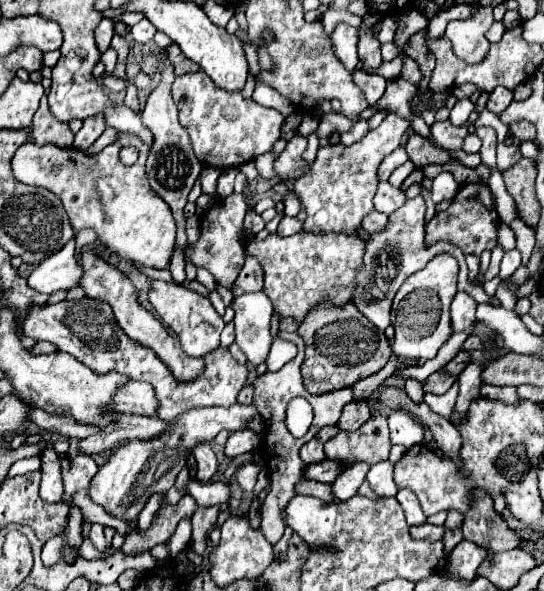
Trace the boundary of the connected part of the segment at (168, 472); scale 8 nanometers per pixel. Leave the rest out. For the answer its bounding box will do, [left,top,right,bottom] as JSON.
[89,405,255,519]

